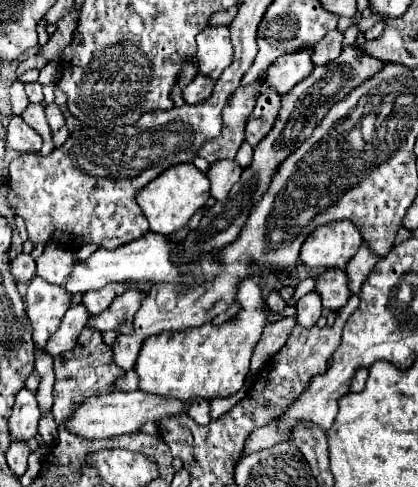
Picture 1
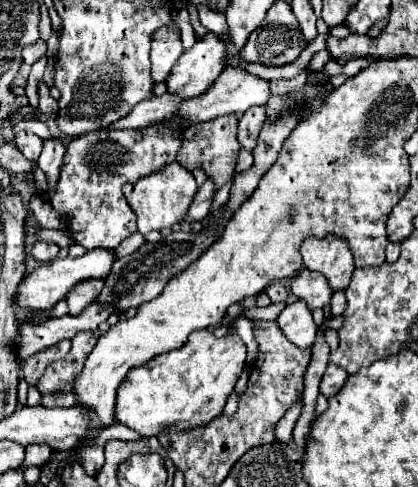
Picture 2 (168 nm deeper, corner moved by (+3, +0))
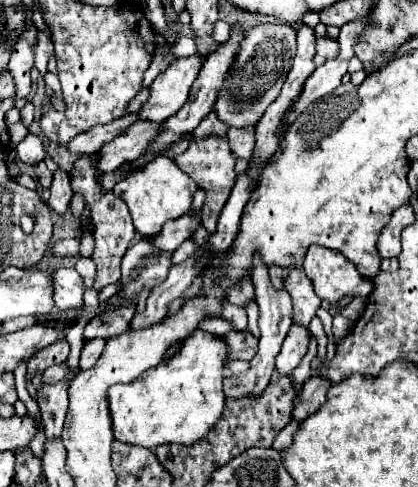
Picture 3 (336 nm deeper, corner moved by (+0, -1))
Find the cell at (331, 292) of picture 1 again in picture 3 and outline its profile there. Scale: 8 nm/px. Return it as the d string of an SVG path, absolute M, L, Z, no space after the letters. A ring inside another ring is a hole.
M292 269L284 281L284 289L292 295L294 323L308 327L310 319L316 315L316 309L320 307L320 297L314 293L314 287L306 277L304 269Z

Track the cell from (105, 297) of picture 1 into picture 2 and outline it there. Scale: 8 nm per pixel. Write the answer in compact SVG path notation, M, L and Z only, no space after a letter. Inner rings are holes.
M91 278L89 282L79 282L77 286L73 286L73 290L69 290L69 294L65 296L69 314L79 314L85 306L89 306L91 302L97 300L101 288L103 288L103 280Z

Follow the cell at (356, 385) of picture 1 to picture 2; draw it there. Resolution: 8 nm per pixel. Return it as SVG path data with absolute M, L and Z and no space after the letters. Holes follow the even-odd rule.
M329 362L329 364L327 364L327 370L325 370L325 374L323 374L323 380L321 380L321 384L319 384L319 394L327 396L327 398L335 396L335 394L343 388L347 376L349 376L349 374L347 374L343 368L339 368L339 366L335 366L335 364Z

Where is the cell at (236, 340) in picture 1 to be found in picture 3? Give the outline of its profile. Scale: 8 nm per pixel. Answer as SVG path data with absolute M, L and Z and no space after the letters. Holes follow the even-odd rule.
M196 329L182 345L180 349L166 361L162 361L158 367L148 369L140 379L126 385L114 385L108 391L108 403L110 403L110 415L112 415L112 427L114 427L114 439L130 445L140 445L148 449L156 449L158 445L166 443L178 443L178 445L194 445L206 433L218 423L218 419L224 413L226 407L226 395L224 395L224 371L228 367L228 345L222 337L212 335L208 331Z

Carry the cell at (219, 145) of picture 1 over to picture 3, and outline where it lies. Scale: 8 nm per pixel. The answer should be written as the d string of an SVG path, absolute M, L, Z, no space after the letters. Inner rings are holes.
M208 135L202 139L192 139L190 147L182 155L178 155L174 161L186 175L190 175L196 181L198 187L202 187L206 191L206 201L202 207L202 225L212 233L216 229L216 219L218 219L218 215L220 215L220 211L230 195L234 181L236 181L236 171L234 171L236 157L230 149L228 137Z

